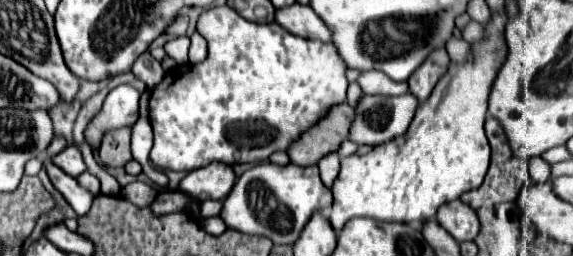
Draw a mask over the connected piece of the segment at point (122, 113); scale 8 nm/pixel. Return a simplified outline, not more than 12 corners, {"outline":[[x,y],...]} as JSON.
{"outline":[[132,85],[112,89],[86,129],[96,149],[108,129],[138,121],[140,93]]}

